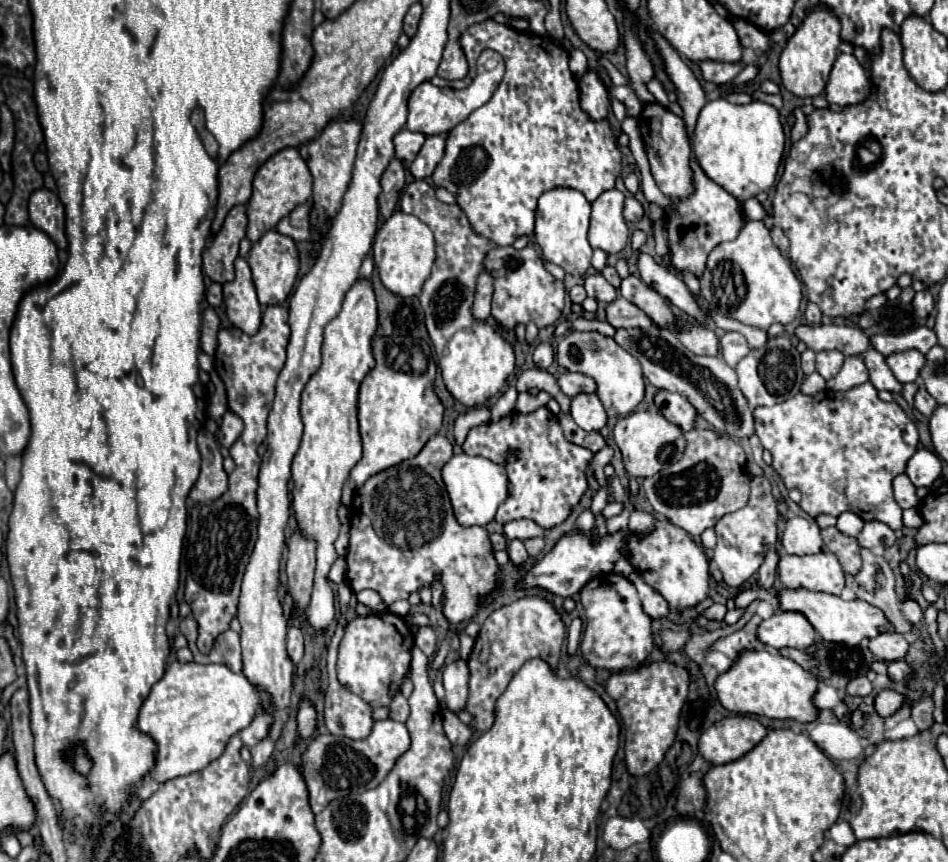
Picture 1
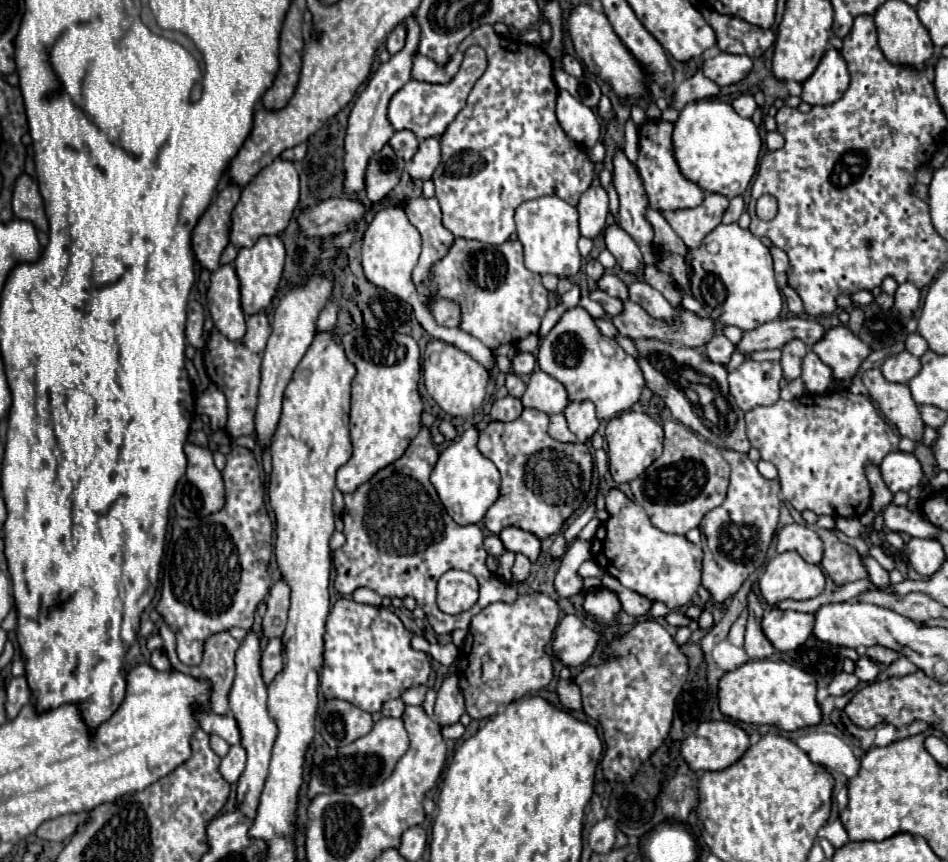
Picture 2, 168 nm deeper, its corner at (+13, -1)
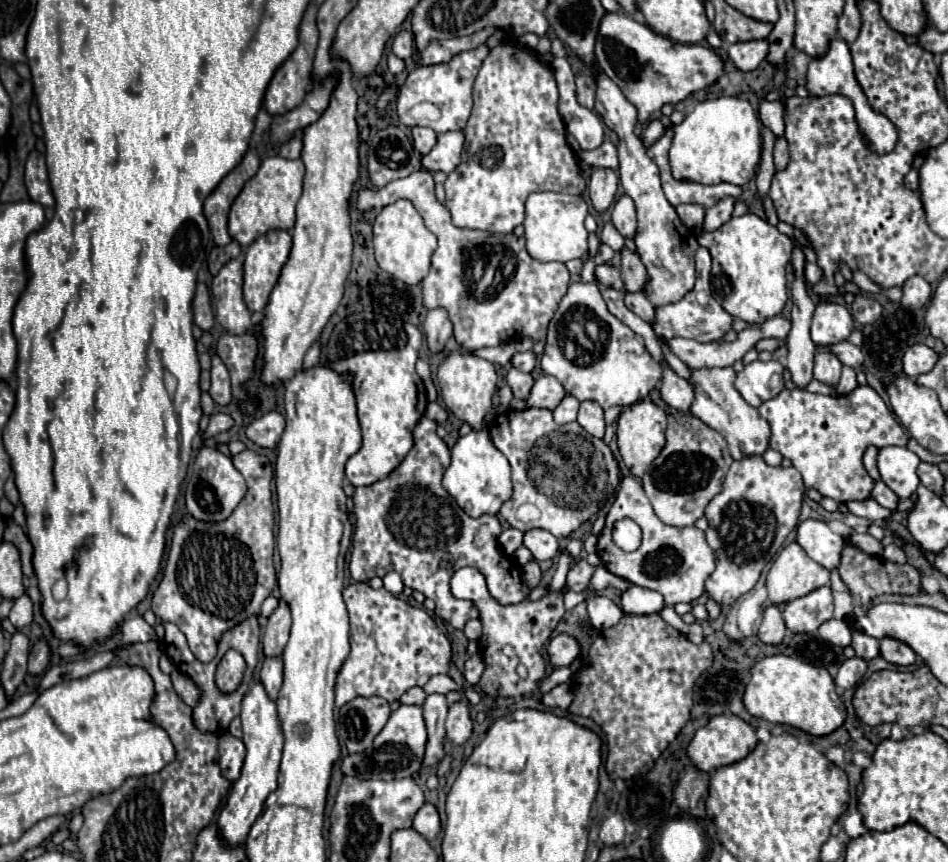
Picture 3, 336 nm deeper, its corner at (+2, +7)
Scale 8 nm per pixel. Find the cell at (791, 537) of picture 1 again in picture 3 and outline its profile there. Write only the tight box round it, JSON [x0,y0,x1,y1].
[797,519,843,569]

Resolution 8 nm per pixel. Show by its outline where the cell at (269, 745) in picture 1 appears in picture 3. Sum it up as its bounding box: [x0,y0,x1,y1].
[219,733,247,781]

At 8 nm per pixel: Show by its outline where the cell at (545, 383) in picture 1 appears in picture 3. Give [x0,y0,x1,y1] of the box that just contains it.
[507,367,533,399]

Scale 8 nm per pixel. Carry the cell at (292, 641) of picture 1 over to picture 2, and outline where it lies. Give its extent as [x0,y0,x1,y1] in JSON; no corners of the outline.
[260,639,282,685]

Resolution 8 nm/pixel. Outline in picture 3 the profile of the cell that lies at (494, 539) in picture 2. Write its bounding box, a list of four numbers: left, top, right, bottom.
[499,527,523,555]

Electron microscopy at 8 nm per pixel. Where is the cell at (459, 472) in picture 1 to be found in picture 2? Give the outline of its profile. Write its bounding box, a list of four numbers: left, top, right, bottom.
[430,427,500,525]

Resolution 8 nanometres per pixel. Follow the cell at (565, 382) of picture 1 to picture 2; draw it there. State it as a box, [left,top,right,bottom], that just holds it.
[522,369,568,415]

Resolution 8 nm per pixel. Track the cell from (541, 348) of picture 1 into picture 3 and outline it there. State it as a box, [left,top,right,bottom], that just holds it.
[511,351,537,373]

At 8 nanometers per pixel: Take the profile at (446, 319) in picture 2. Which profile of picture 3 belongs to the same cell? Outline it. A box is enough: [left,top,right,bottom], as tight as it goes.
[423,307,453,351]

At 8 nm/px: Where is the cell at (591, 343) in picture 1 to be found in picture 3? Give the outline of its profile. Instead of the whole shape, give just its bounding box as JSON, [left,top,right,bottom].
[541,281,661,409]

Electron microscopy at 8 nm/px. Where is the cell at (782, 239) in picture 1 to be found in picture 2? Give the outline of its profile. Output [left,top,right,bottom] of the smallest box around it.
[770,249,790,275]

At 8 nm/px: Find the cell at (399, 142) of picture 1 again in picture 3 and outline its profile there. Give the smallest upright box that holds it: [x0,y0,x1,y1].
[411,127,437,155]

